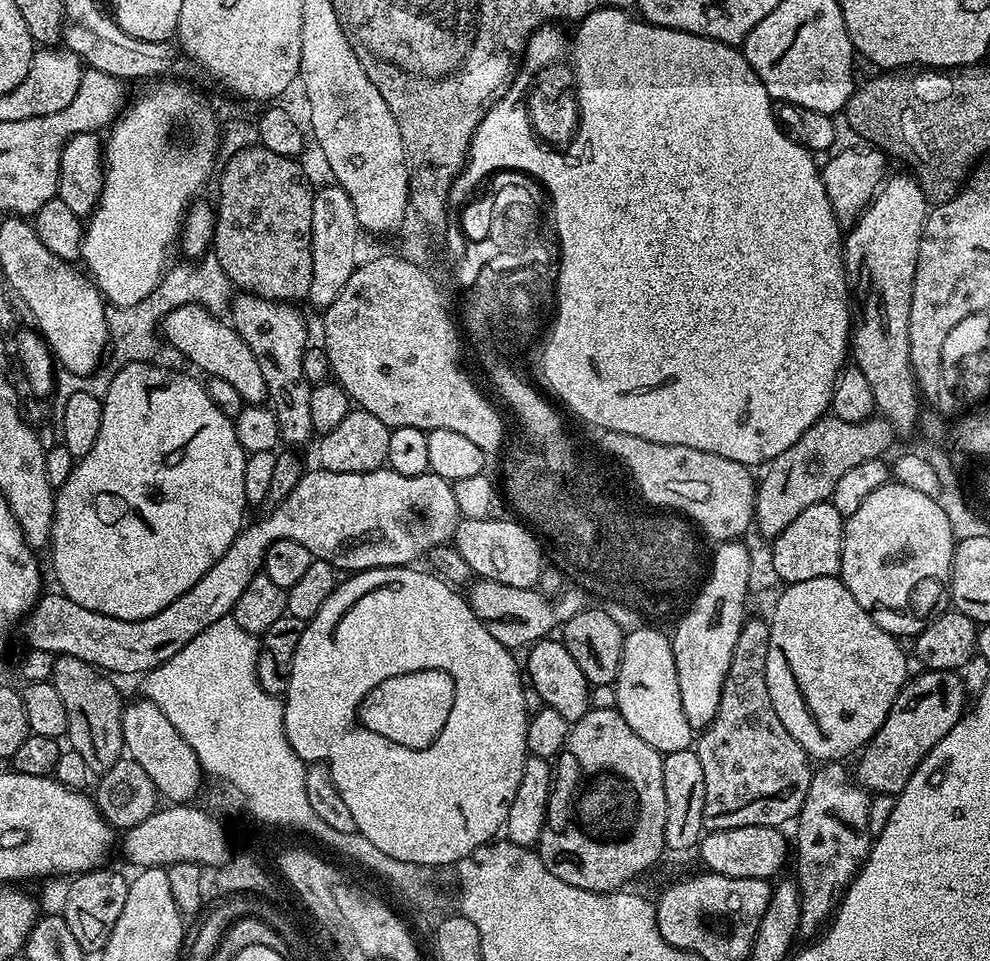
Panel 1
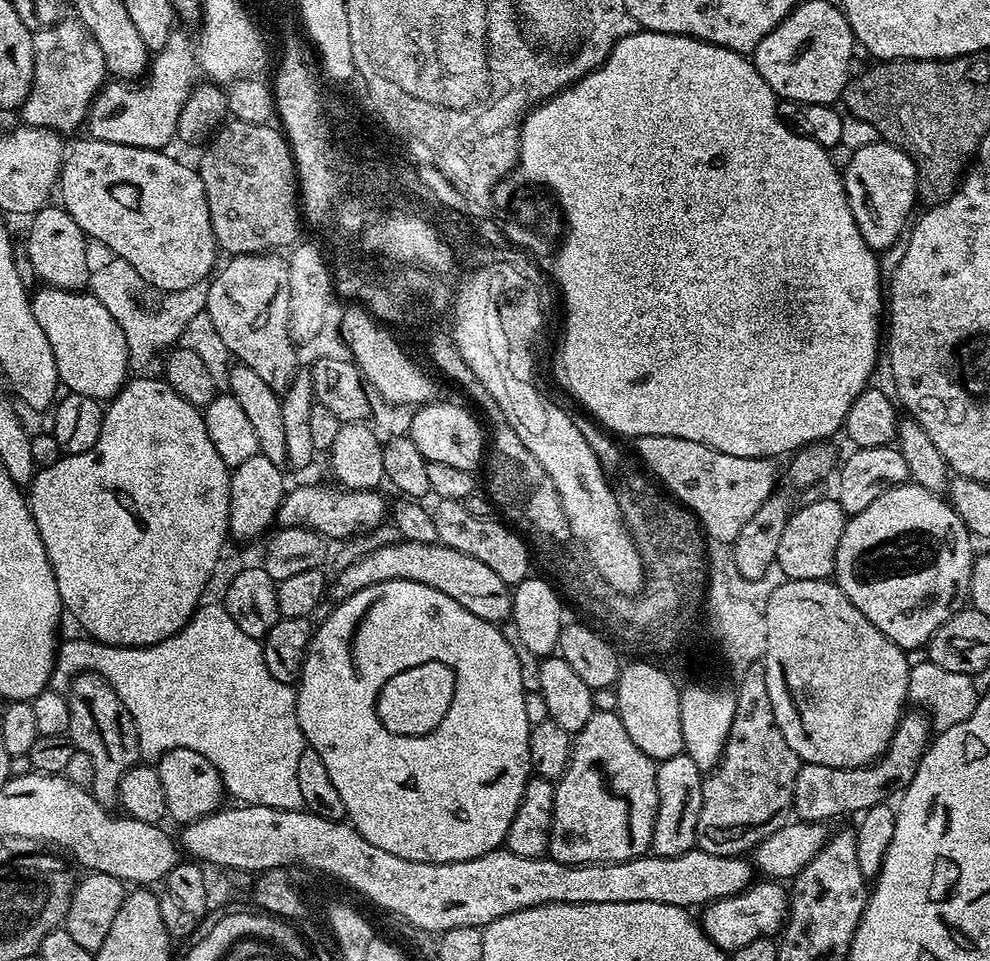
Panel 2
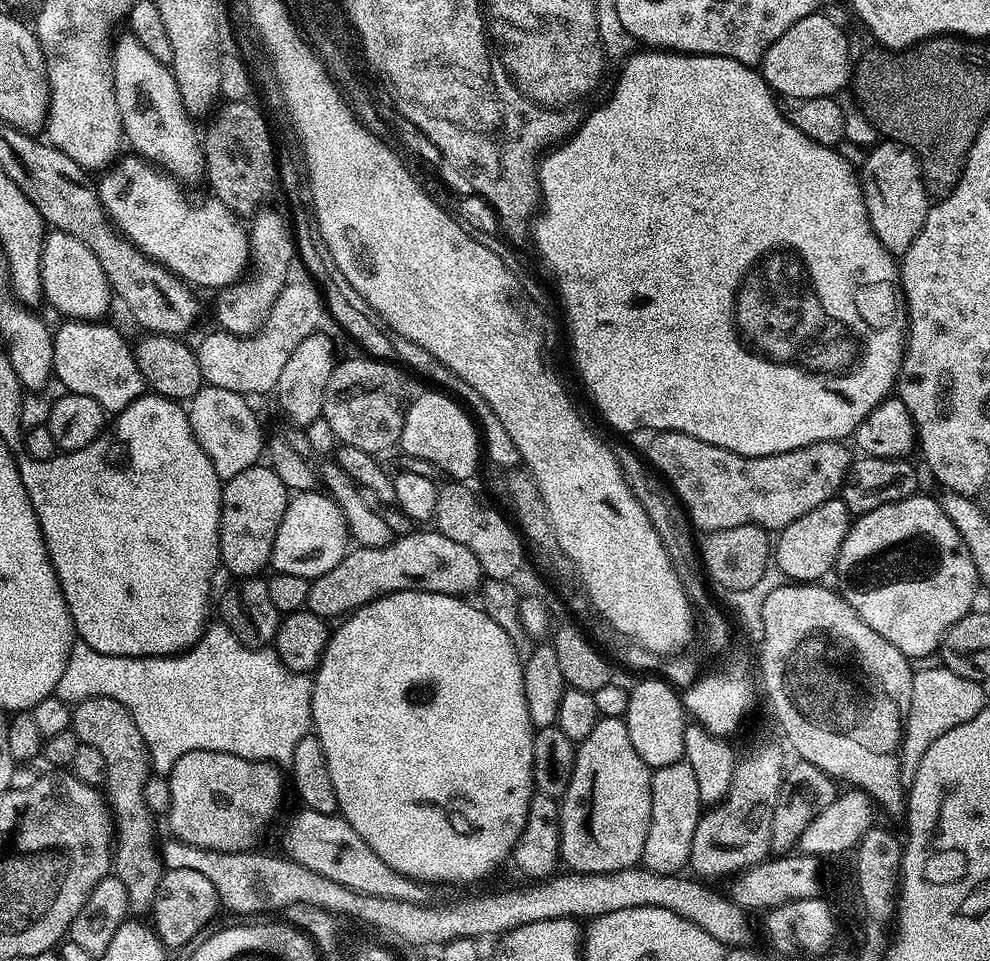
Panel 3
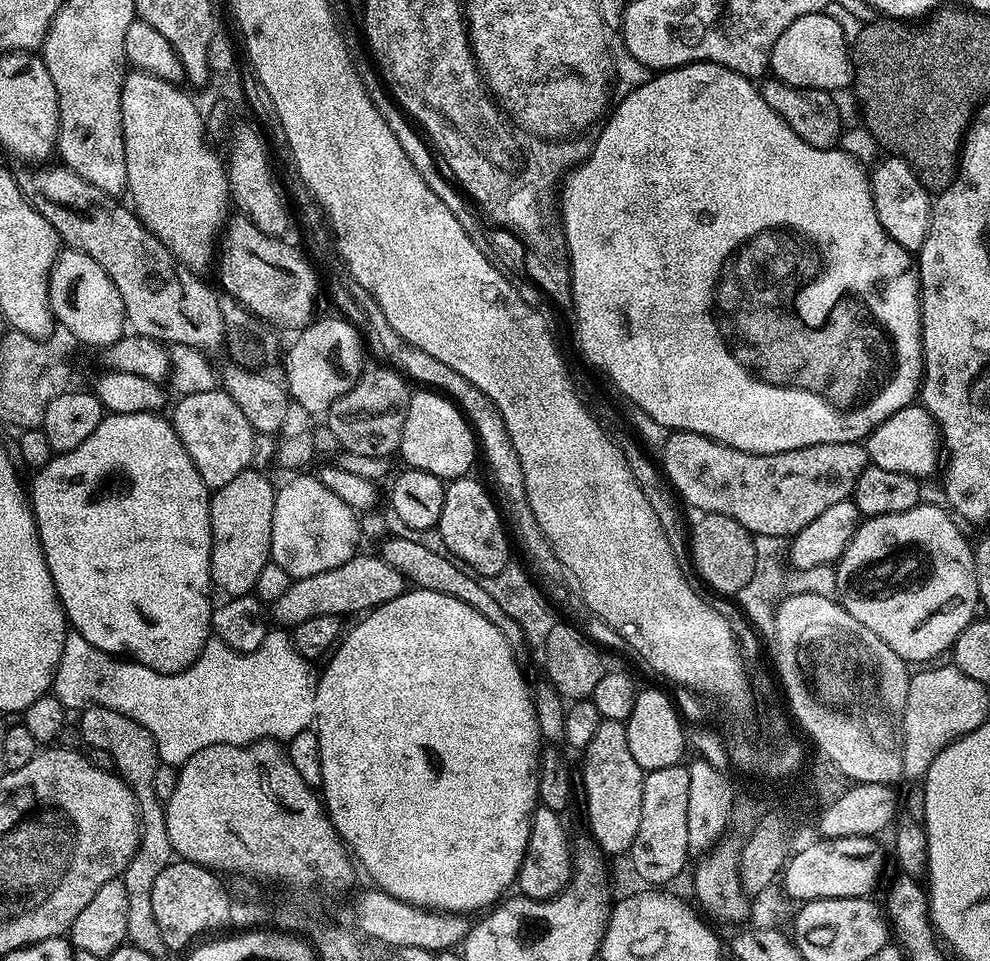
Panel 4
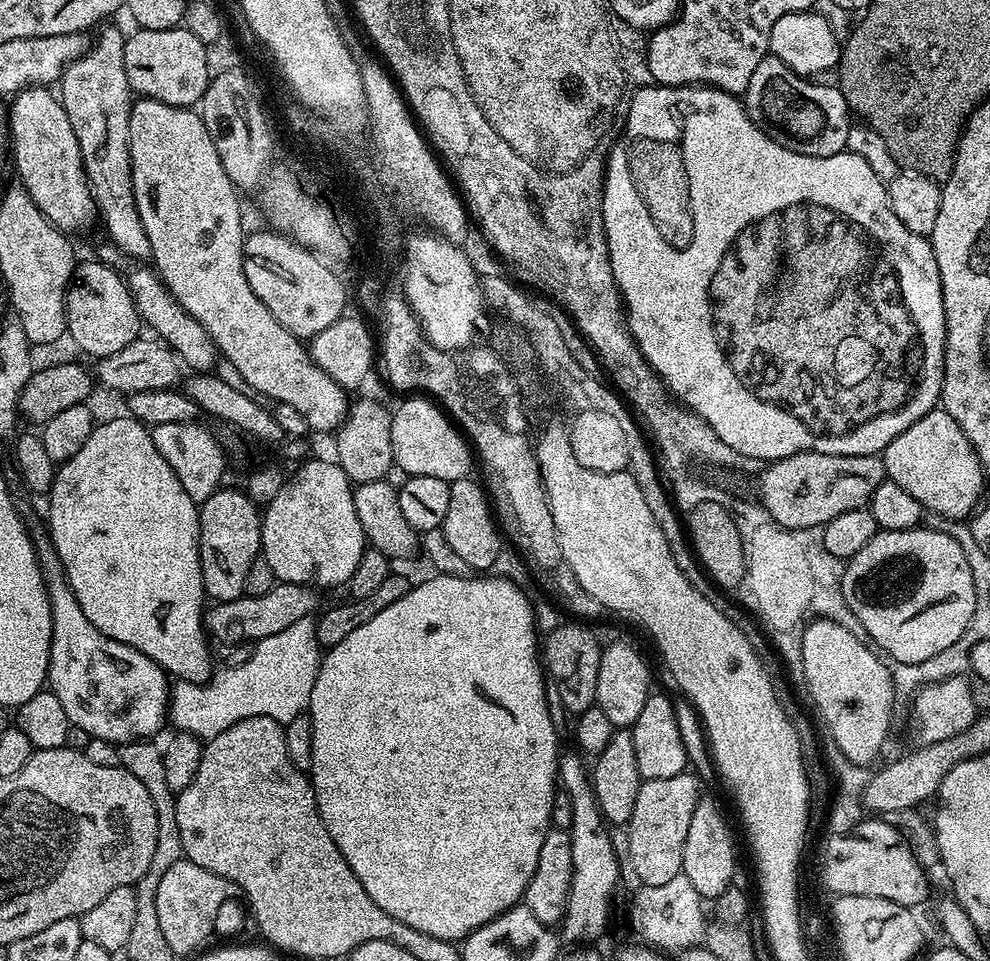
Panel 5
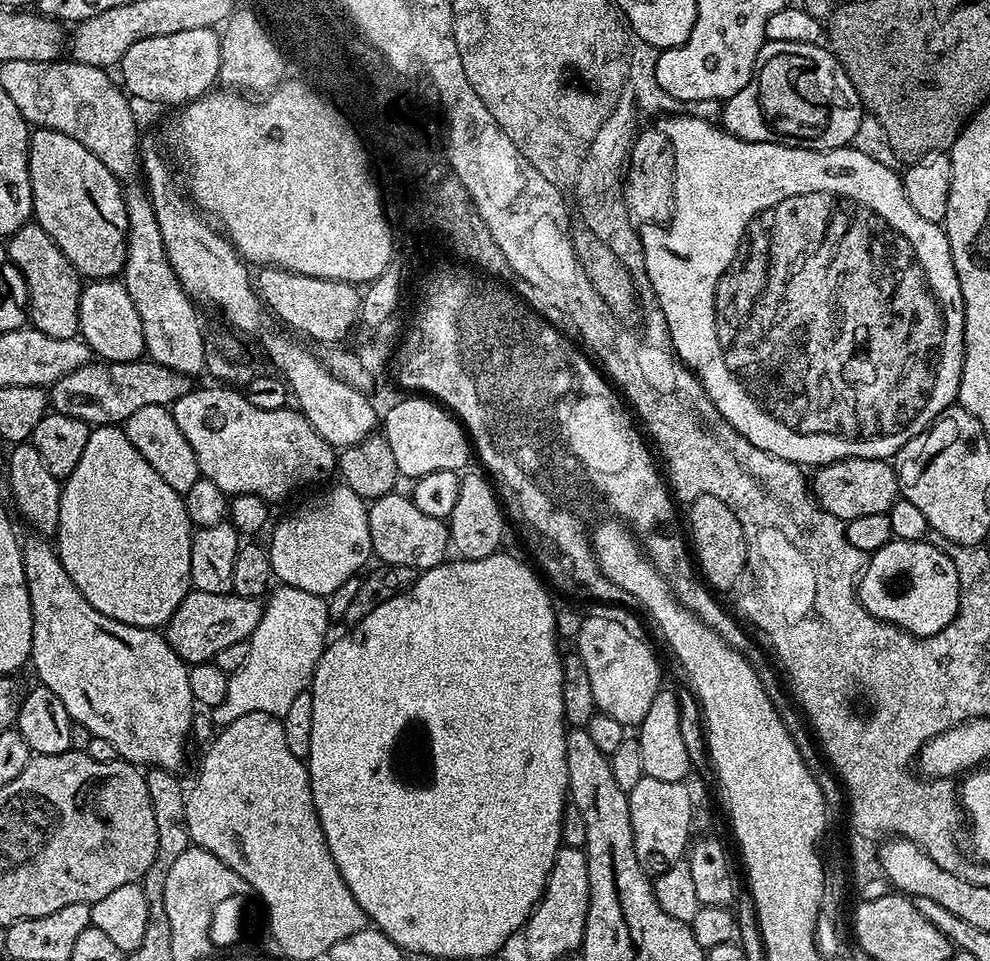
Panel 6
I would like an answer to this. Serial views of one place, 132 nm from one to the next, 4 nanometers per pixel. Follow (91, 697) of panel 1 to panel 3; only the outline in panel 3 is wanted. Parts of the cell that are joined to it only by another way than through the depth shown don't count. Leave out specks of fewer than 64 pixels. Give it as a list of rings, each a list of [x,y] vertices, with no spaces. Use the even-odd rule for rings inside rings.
[[[101,696],[83,700],[81,704],[72,708],[71,731],[75,732],[80,743],[96,747],[106,762],[106,782],[103,787],[106,789],[106,799],[114,821],[114,875],[120,879],[122,886],[126,886],[129,913],[136,918],[147,917],[152,911],[154,894],[158,894],[158,882],[164,876],[166,869],[158,840],[156,844],[156,821],[158,820],[144,797],[144,787],[150,777],[146,742],[138,726],[134,726],[134,718],[130,718],[126,706],[122,706],[122,702],[114,702],[114,698]]]

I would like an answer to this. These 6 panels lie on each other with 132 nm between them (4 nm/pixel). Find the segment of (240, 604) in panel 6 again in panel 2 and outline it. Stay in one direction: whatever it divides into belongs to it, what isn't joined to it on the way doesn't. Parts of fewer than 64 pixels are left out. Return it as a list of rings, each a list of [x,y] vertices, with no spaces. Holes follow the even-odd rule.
[[[401,539],[400,544],[384,544],[373,552],[365,554],[361,560],[348,564],[330,580],[330,596],[339,602],[350,598],[350,594],[358,594],[358,590],[366,590],[366,586],[374,586],[391,580],[409,580],[422,582],[422,586],[430,586],[446,598],[454,598],[458,606],[470,610],[470,614],[478,614],[486,622],[499,625],[500,620],[507,621],[512,615],[512,588],[486,562],[478,562],[478,558],[470,558],[470,554],[462,554],[462,550],[454,550],[441,544],[423,544],[422,542]]]

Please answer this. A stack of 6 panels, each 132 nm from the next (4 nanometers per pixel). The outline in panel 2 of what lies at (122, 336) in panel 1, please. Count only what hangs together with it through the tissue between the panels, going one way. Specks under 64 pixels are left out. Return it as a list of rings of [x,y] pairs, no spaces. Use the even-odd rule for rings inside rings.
[[[109,257],[108,261],[96,265],[89,271],[89,293],[98,298],[102,306],[106,307],[122,328],[125,335],[128,352],[128,362],[131,369],[143,371],[155,356],[156,352],[169,349],[189,326],[190,322],[200,313],[206,310],[205,302],[208,297],[208,289],[199,284],[187,287],[186,290],[165,293],[156,310],[146,309],[142,306],[142,294],[146,291],[144,280],[130,266],[125,259]]]

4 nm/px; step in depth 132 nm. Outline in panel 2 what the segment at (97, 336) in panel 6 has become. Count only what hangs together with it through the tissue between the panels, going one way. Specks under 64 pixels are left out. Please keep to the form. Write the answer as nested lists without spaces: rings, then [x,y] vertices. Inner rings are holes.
[[[45,206],[31,217],[28,228],[28,260],[49,288],[84,290],[89,287],[88,247],[84,231],[62,206]]]

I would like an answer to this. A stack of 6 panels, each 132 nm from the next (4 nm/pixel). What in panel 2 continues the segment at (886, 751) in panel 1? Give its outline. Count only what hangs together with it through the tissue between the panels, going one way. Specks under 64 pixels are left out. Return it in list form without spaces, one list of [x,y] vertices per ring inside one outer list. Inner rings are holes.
[[[905,711],[901,715],[888,749],[880,755],[880,759],[863,768],[801,763],[798,778],[794,782],[793,813],[804,822],[829,822],[843,812],[863,814],[867,808],[891,801],[892,795],[895,797],[901,790],[908,788],[934,732],[931,720],[923,711],[912,711]]]

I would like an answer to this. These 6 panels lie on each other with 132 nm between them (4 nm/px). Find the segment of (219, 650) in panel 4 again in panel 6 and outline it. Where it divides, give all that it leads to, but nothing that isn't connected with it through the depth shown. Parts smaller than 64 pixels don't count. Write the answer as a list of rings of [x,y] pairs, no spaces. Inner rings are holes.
[[[286,584],[273,587],[263,601],[260,621],[248,640],[250,654],[246,654],[246,662],[228,677],[226,698],[214,710],[215,723],[223,726],[242,714],[255,712],[283,718],[294,698],[312,683],[312,675],[329,639],[328,625],[325,597]]]

